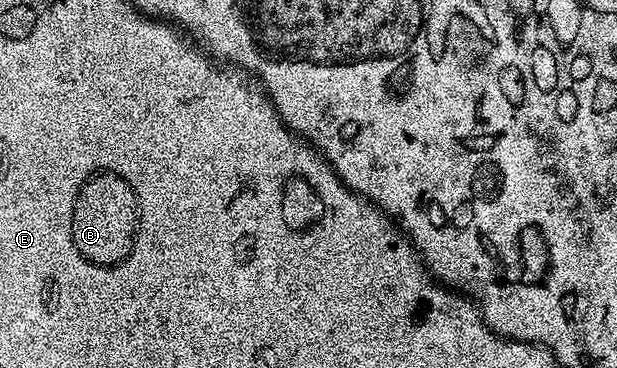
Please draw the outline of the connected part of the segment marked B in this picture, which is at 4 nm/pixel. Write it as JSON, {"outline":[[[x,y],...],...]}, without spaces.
{"outline":[[[94,165],[74,185],[74,197],[66,205],[66,257],[74,253],[74,261],[82,261],[90,269],[122,269],[138,253],[138,237],[142,237],[142,193],[134,189],[134,181],[126,173]]]}

